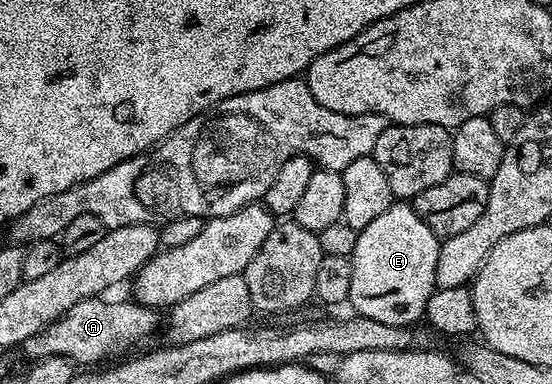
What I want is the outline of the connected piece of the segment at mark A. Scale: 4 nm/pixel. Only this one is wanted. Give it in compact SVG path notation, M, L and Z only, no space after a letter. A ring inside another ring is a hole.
M105 297L85 298L80 304L72 304L68 312L51 322L46 329L24 344L24 351L30 360L43 358L64 358L79 367L90 368L109 354L118 354L154 334L158 326L159 311L137 301L105 302ZM96 362L96 363L93 363Z

